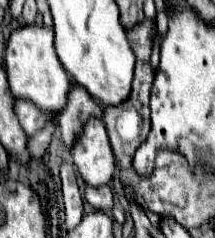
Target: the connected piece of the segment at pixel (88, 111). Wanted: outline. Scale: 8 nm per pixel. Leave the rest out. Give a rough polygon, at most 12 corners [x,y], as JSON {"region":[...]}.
{"region":[[73,86],[57,118],[69,150],[85,122],[103,116],[85,90]]}

